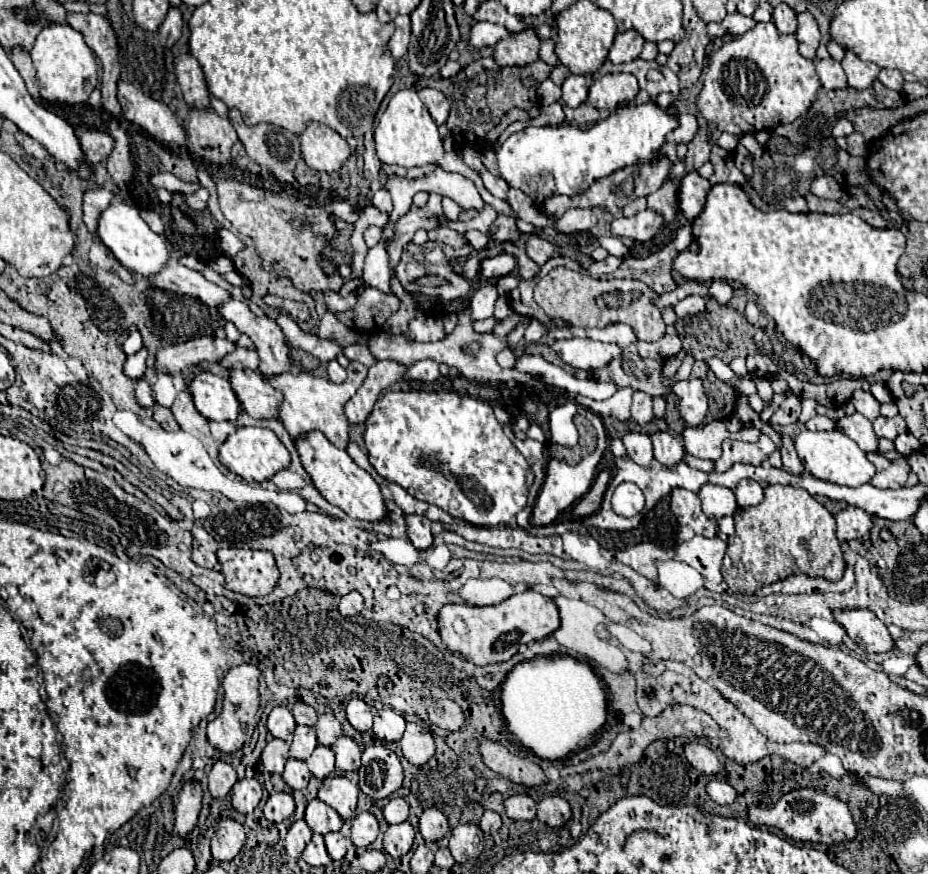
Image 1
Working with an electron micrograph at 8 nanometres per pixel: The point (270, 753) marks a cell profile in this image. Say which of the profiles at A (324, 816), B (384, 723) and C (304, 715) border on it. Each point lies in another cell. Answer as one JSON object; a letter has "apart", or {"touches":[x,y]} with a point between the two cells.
{"A":"apart","B":"apart","C":"apart"}

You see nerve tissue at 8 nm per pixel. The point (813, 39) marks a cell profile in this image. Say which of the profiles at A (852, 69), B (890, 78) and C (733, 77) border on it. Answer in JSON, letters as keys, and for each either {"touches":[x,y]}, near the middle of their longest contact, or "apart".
{"A":"apart","B":"apart","C":{"touches":[799,51]}}

